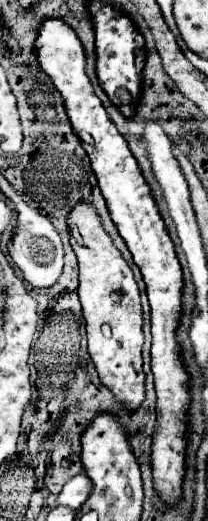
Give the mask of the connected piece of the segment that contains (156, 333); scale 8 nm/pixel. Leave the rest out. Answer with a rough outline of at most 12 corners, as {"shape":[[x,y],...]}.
{"shape":[[62,19],[34,55],[62,95],[152,307],[154,487],[182,493],[182,269],[126,139]]}

